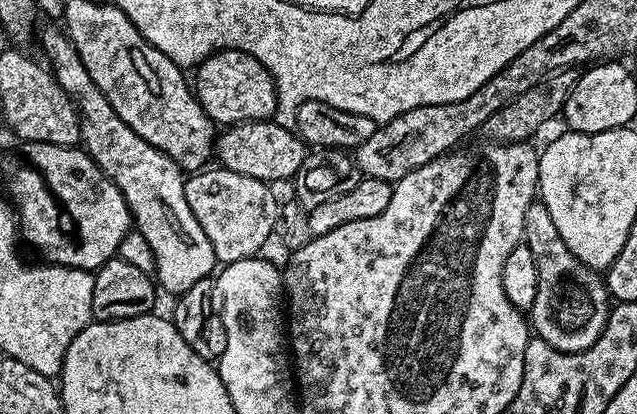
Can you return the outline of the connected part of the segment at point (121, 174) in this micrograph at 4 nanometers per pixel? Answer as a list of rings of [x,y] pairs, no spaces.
[[[62,29],[45,31],[43,48],[47,52],[46,61],[51,73],[79,111],[82,145],[103,169],[104,176],[123,193],[127,207],[131,209],[134,229],[149,240],[149,248],[155,257],[153,274],[158,285],[162,289],[164,286],[171,296],[178,296],[193,288],[197,280],[212,277],[217,270],[213,244],[209,244],[209,236],[201,232],[201,224],[197,224],[197,216],[193,216],[189,200],[185,200],[184,171],[169,160],[169,156],[153,148],[153,144],[141,140],[129,124],[119,119],[109,100],[105,100],[101,88],[89,80],[81,56],[77,56],[75,45]]]

